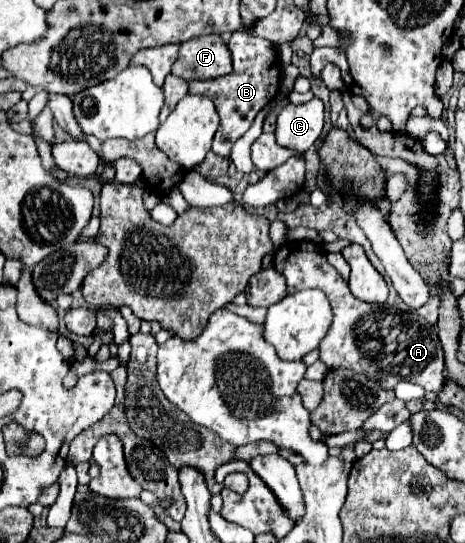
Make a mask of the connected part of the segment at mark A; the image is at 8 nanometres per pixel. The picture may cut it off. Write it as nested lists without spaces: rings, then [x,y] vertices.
[[[286,241],[276,249],[272,267],[286,279],[286,293],[320,289],[332,305],[332,323],[320,341],[320,361],[328,369],[346,367],[378,381],[382,389],[394,389],[398,381],[410,381],[426,391],[440,391],[444,385],[444,353],[436,327],[424,317],[388,305],[372,305],[356,299],[348,283],[326,261],[326,251],[312,241]]]

